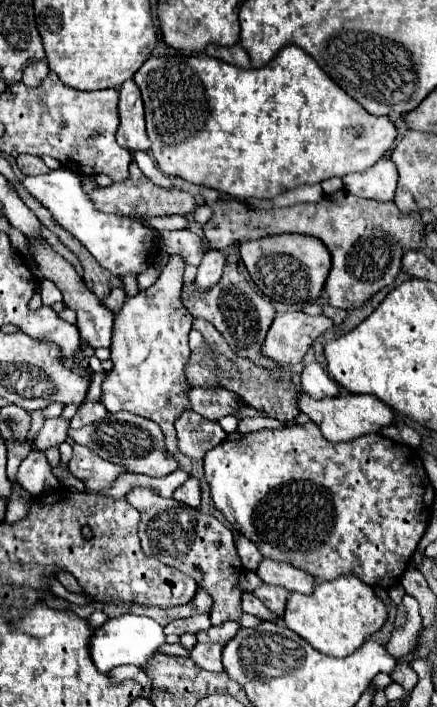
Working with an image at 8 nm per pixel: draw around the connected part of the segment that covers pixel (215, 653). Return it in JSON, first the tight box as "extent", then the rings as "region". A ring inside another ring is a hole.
{"extent":[191,642,223,672],"region":[[[207,642],[207,644],[197,644],[191,650],[191,660],[209,672],[223,672],[221,654],[223,654],[223,644]]]}

